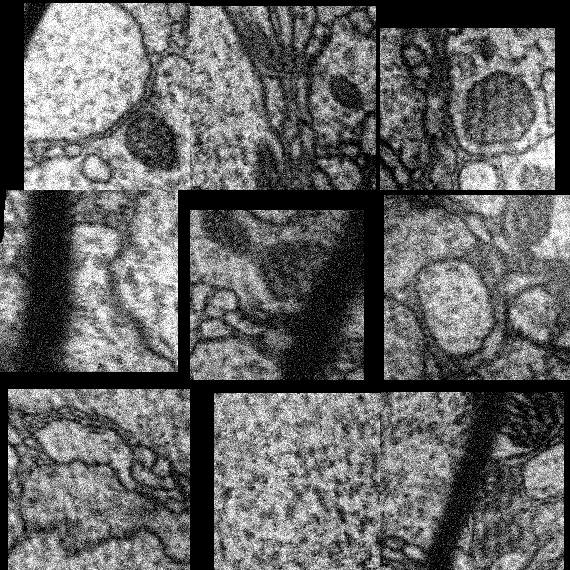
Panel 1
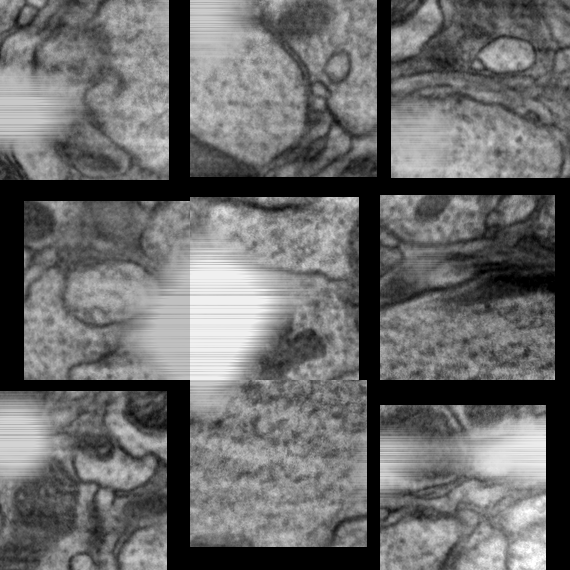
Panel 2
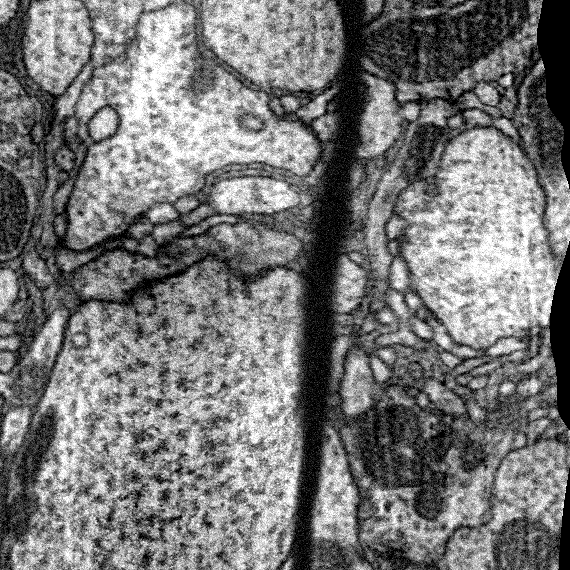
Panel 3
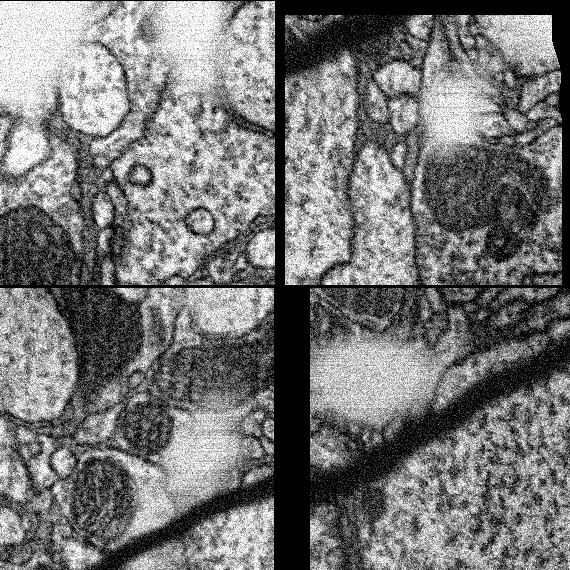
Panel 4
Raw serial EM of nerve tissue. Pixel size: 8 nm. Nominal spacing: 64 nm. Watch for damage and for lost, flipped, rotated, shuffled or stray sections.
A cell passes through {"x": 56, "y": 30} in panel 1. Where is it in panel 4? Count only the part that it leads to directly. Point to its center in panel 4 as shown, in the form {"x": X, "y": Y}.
{"x": 1, "y": 342}

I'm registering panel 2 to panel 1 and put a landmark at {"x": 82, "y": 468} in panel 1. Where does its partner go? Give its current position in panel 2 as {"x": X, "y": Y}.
{"x": 40, "y": 73}

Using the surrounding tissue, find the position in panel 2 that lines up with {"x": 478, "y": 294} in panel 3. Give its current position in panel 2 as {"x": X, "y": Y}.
{"x": 508, "y": 160}

